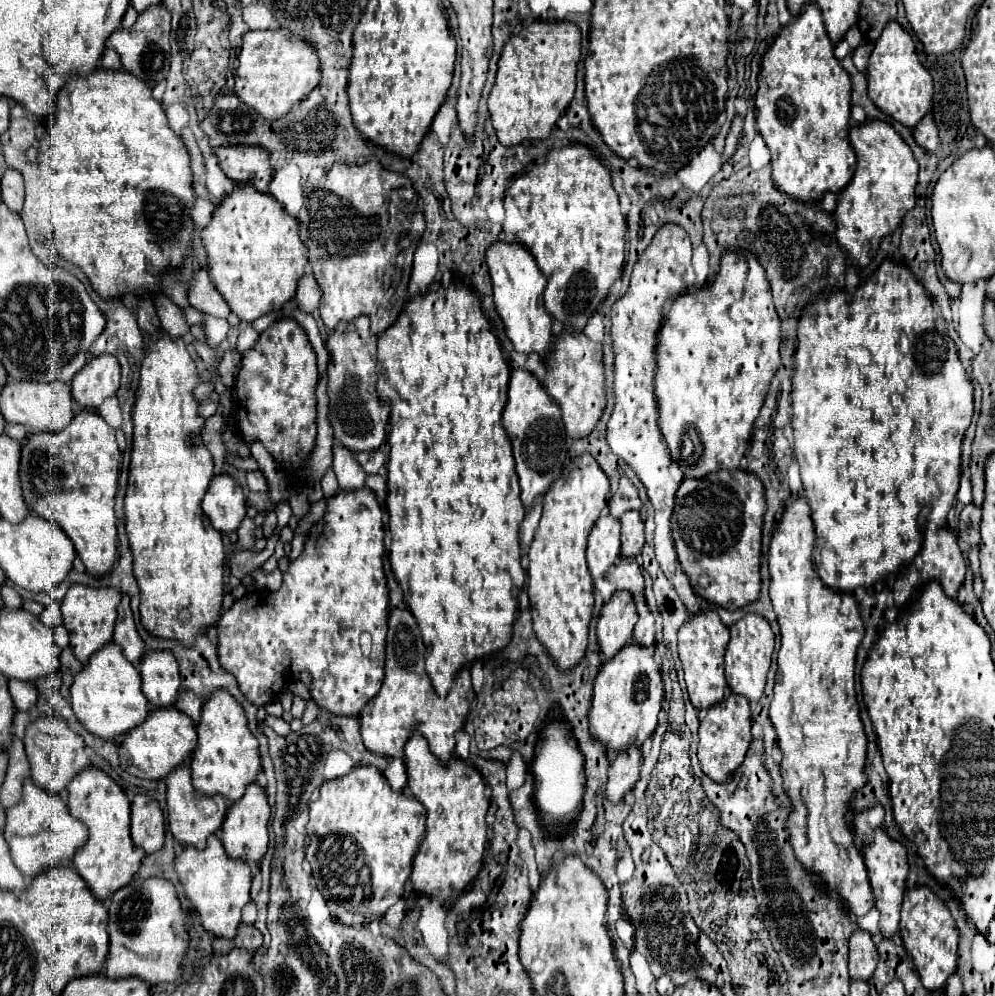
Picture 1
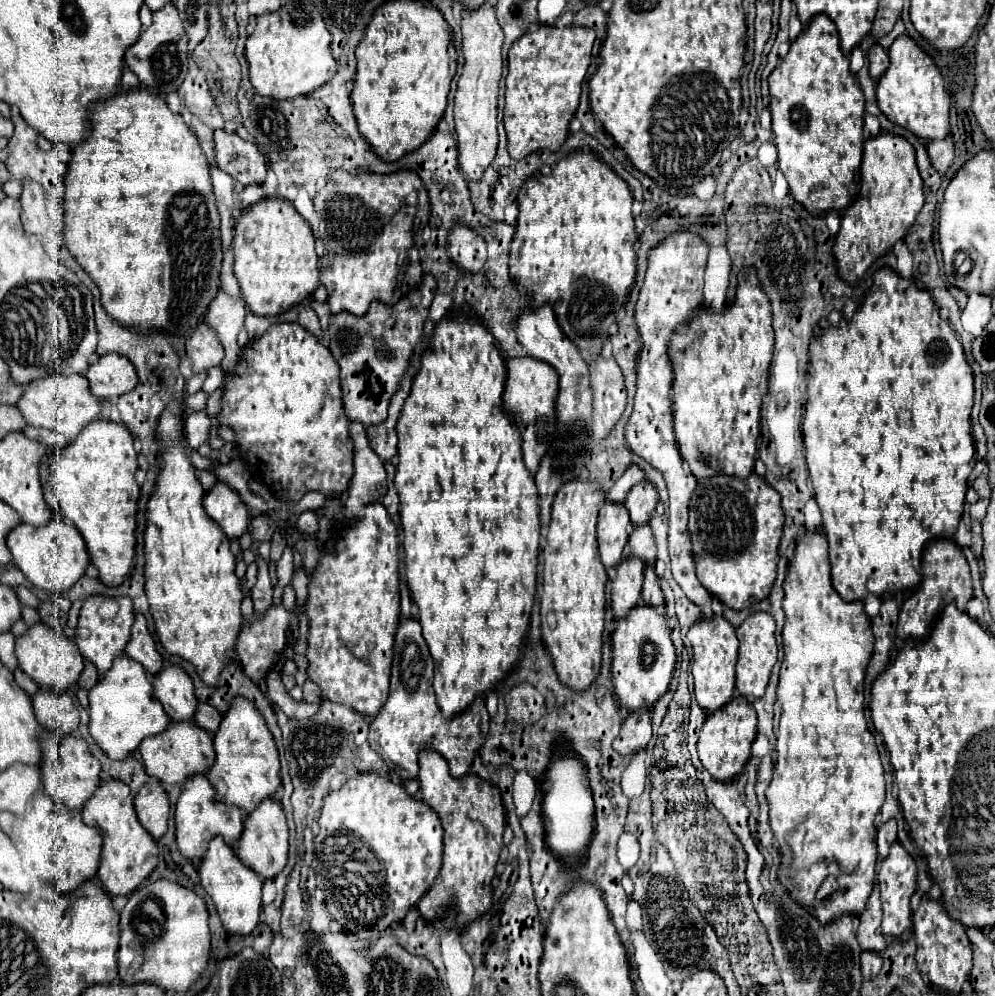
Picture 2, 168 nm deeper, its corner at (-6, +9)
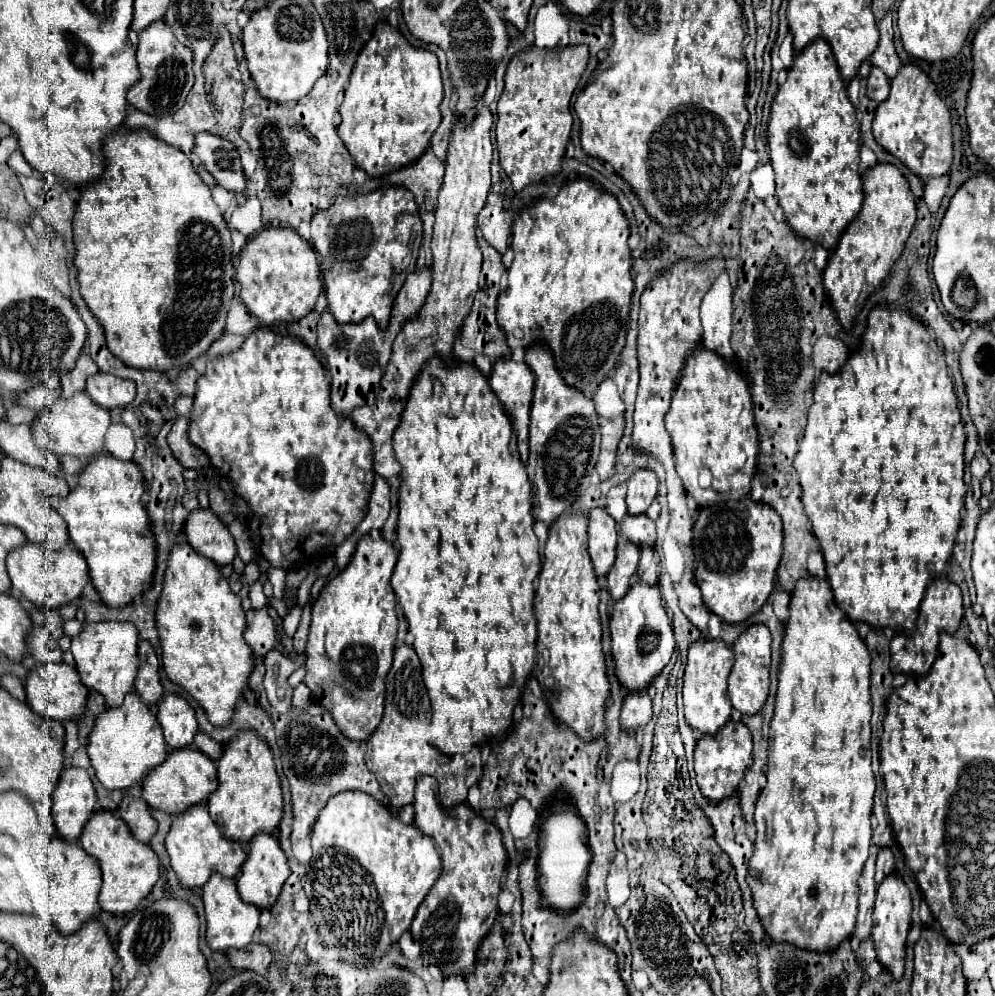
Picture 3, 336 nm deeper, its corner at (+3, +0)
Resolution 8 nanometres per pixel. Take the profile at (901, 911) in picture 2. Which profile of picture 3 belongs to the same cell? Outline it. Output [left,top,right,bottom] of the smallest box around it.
[872,873,912,979]

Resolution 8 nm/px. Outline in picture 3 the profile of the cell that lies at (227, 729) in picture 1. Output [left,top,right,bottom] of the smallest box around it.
[208,731,282,841]

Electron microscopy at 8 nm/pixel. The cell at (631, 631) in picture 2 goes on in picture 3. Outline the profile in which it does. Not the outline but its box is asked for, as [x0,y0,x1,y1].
[610,581,676,693]

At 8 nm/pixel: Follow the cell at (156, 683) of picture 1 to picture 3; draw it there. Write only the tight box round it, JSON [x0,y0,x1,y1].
[156,693,198,749]

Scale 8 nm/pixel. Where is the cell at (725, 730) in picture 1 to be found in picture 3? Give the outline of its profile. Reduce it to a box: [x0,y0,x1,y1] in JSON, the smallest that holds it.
[694,721,752,801]

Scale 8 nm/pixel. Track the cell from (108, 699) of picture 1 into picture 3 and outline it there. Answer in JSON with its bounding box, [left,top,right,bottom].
[86,691,166,789]

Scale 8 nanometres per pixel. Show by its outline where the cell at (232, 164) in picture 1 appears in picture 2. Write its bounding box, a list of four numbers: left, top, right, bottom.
[215,130,267,184]

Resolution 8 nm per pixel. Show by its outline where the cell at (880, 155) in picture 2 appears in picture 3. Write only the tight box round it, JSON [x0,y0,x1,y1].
[824,163,916,329]

